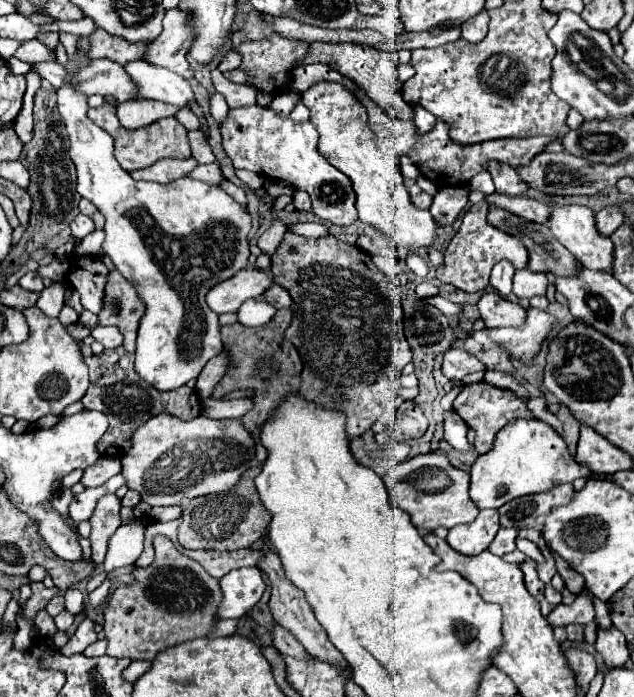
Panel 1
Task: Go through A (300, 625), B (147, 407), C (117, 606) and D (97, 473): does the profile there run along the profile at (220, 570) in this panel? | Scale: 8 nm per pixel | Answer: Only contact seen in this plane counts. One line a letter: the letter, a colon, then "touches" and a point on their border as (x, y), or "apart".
A: touches (263, 557)
B: apart
C: touches (199, 563)
D: apart

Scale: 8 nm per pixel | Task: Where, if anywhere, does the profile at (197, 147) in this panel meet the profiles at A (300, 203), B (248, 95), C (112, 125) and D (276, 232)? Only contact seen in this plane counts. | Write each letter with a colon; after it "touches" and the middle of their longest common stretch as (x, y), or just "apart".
A: apart
B: apart
C: touches (188, 142)
D: apart

